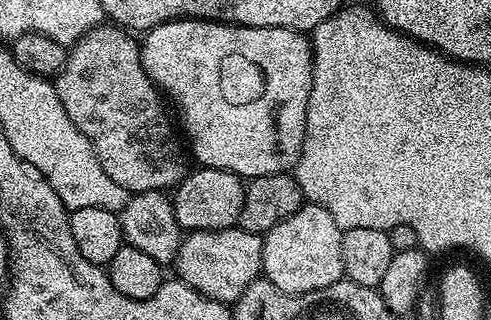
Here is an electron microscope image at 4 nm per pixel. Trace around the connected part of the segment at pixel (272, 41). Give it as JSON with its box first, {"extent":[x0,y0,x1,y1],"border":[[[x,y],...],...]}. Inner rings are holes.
{"extent":[140,19,314,181],"border":[[[173,19],[145,32],[140,46],[148,77],[167,100],[174,99],[201,166],[228,169],[246,181],[293,172],[302,152],[314,68],[314,49],[303,32]]]}

